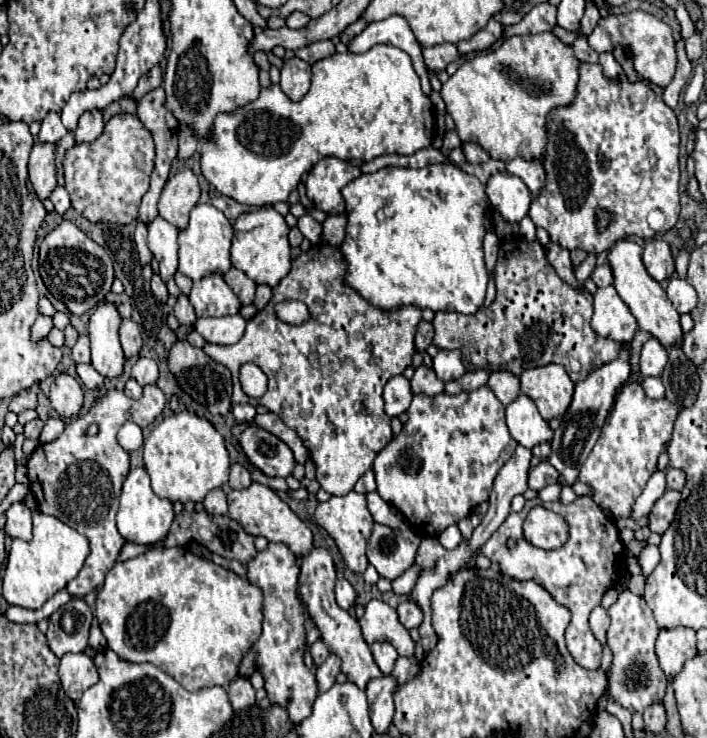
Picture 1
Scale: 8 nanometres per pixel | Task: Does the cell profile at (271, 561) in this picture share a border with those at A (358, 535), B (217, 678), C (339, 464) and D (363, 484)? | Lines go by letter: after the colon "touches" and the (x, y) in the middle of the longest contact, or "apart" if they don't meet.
A: apart
B: touches (261, 607)
C: apart
D: apart

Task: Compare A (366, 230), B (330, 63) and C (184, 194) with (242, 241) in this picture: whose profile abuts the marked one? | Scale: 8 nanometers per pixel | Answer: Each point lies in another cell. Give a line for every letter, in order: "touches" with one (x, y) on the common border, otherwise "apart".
A: apart
B: touches (262, 206)
C: apart

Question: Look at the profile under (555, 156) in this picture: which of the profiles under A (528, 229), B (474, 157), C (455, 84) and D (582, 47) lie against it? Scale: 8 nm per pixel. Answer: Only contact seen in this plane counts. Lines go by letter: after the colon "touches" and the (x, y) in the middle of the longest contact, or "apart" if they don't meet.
A: touches (531, 220)
B: apart
C: touches (559, 106)
D: touches (588, 62)

